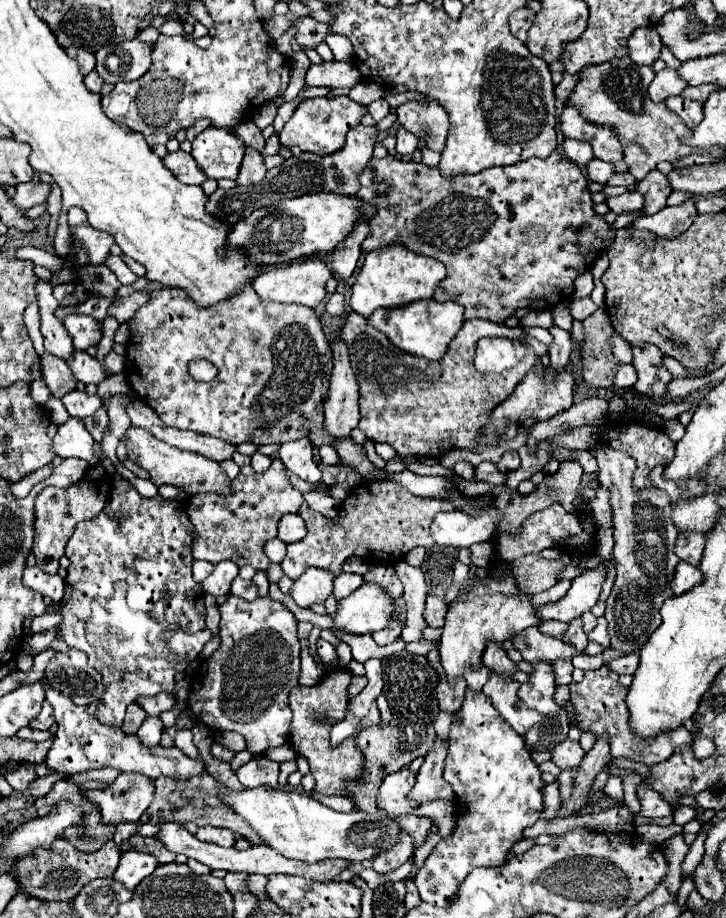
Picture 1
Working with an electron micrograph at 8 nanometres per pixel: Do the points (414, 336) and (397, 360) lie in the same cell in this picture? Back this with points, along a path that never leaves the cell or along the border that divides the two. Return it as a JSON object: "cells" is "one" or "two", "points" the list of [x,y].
{"cells":"two","points":[[383,333],[400,350],[423,359],[432,360]]}

